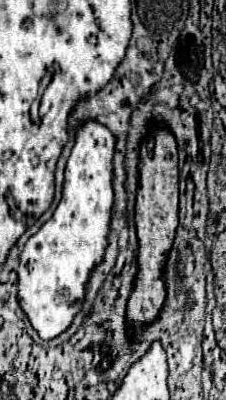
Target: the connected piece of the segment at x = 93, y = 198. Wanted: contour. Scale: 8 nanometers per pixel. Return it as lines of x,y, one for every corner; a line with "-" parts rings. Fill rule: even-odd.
87,121
77,133
67,161
61,203
53,217
25,243
19,255
19,305
43,341
51,341
71,327
75,315
81,311
93,269
105,257
115,201
113,153
113,133
95,121

